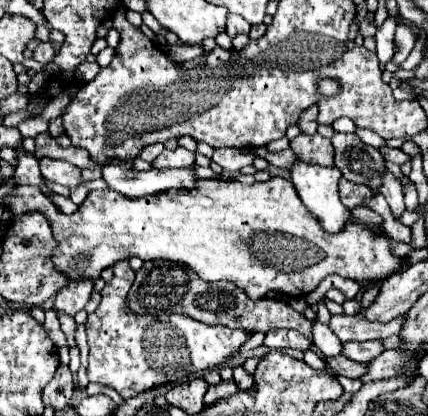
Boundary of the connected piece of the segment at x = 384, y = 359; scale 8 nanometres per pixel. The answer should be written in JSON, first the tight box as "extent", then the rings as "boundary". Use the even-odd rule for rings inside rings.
{"extent":[360,350,400,382],"boundary":[[[384,350],[380,356],[368,362],[368,372],[360,376],[360,380],[370,382],[380,378],[390,378],[392,374],[396,374],[396,362],[400,362],[400,354],[396,354],[396,350]]]}

